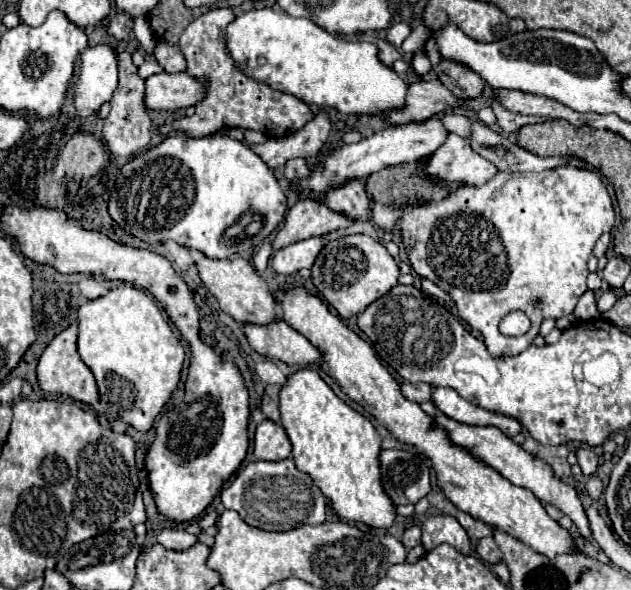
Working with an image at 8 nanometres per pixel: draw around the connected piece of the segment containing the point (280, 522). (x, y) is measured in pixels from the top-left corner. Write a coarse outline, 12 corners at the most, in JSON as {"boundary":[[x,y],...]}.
{"boundary":[[294,459],[250,461],[220,493],[248,525],[326,521],[326,497]]}

